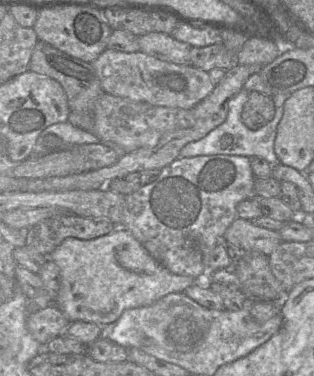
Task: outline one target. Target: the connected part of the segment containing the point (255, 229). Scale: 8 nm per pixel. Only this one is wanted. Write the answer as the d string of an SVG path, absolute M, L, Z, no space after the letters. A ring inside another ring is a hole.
M240 217L226 229L223 240L242 247L246 252L259 252L267 256L283 241L279 232L259 227Z

